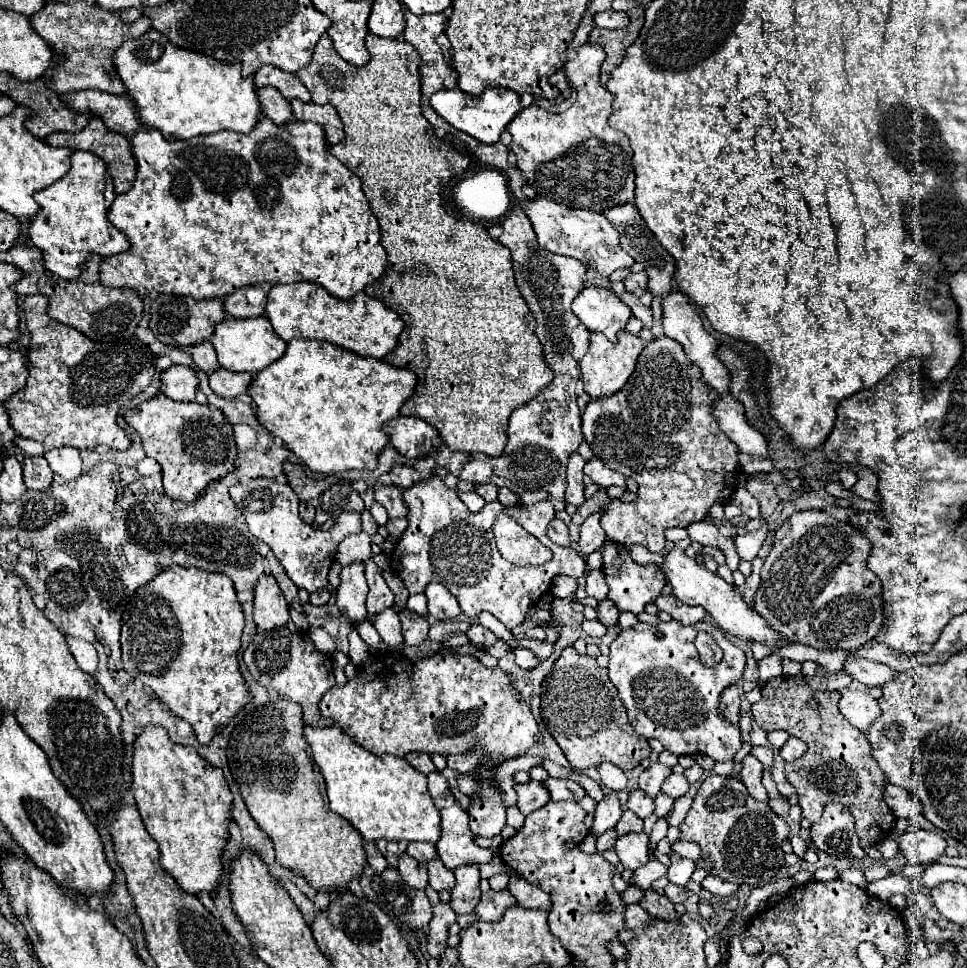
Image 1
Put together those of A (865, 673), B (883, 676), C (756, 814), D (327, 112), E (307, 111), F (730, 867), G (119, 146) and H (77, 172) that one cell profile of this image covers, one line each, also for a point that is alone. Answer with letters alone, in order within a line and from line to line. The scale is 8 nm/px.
A B
C F
D E
G
H

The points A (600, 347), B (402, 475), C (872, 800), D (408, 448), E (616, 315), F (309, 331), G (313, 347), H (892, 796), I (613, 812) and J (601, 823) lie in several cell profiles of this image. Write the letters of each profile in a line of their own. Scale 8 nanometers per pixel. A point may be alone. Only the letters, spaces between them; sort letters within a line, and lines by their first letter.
A
B
C
D
E
F
G
H
I J

